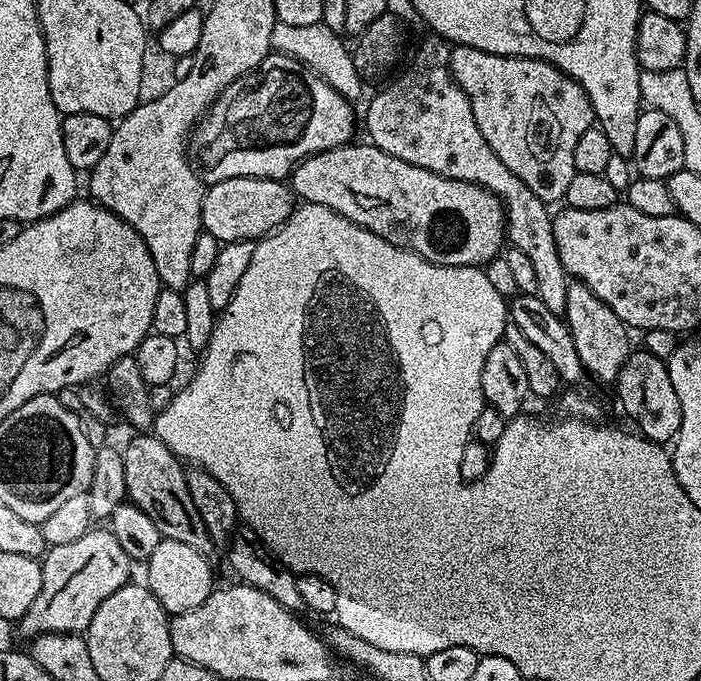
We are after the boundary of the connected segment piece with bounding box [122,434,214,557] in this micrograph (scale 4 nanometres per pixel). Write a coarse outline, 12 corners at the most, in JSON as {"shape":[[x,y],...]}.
{"shape":[[154,434],[122,455],[127,499],[161,537],[211,557],[180,457]]}

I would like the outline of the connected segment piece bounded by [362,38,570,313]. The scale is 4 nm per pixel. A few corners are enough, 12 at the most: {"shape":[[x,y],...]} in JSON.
{"shape":[[424,40],[369,102],[367,139],[491,192],[507,243],[563,313],[570,277],[553,213],[490,150],[454,82]]}

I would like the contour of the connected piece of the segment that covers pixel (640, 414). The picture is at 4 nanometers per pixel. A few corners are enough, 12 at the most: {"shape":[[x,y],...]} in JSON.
{"shape":[[629,351],[614,387],[645,440],[682,422],[665,361]]}

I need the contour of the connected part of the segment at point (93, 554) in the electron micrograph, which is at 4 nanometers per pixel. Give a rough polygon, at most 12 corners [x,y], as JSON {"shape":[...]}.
{"shape":[[96,526],[42,557],[21,637],[87,633],[134,561]]}

